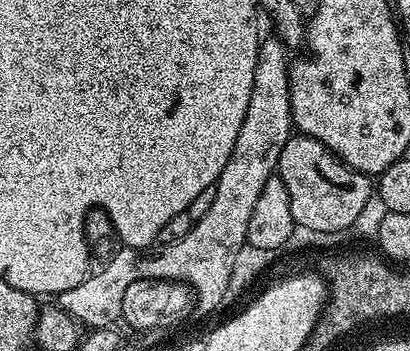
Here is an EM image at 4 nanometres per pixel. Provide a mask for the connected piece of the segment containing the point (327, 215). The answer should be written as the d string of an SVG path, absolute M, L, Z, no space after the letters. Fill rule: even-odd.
M302 133L292 134L281 149L277 174L285 181L285 190L289 192L289 209L293 209L293 221L296 228L307 231L343 231L351 227L363 215L367 202L373 199L373 179L362 175L357 169L345 165L321 141Z

